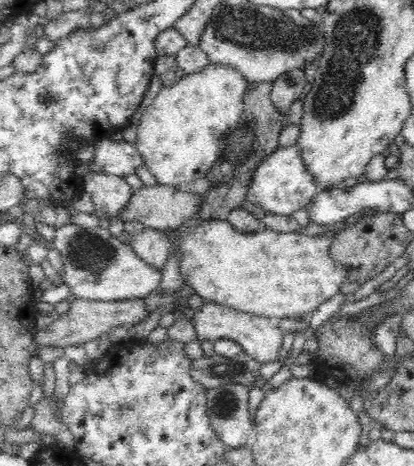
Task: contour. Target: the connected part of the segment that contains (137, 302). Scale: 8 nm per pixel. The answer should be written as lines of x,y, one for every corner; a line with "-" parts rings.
76,298
68,311
58,316
46,329
37,331
33,337
32,355
40,355
44,349
64,349
70,345
84,345
93,338
100,337
102,333
109,333
113,327
123,325
130,327
140,323
150,315
144,299
126,299
119,302
105,302
93,299

